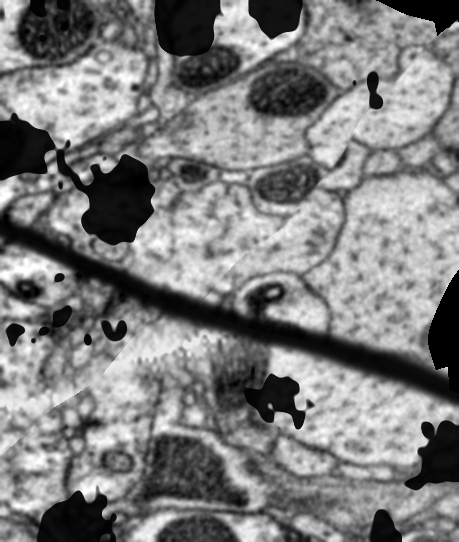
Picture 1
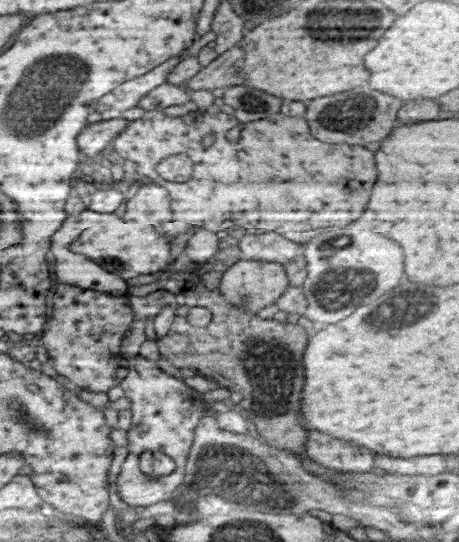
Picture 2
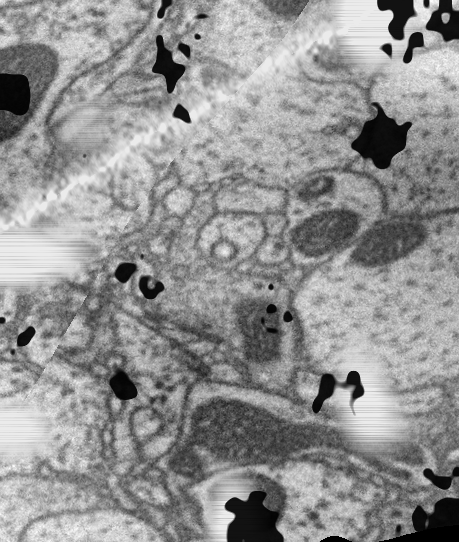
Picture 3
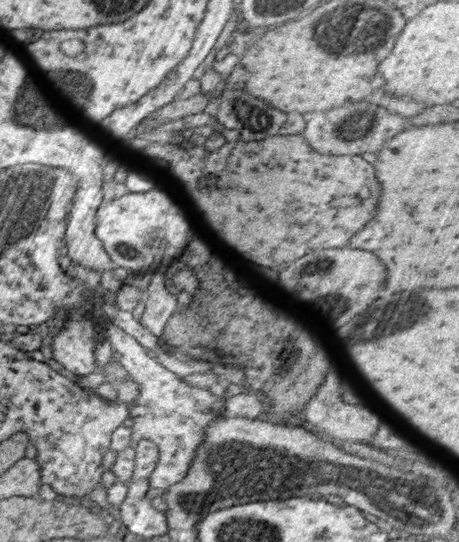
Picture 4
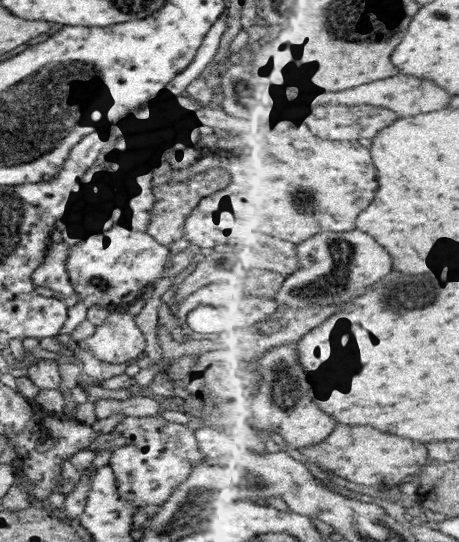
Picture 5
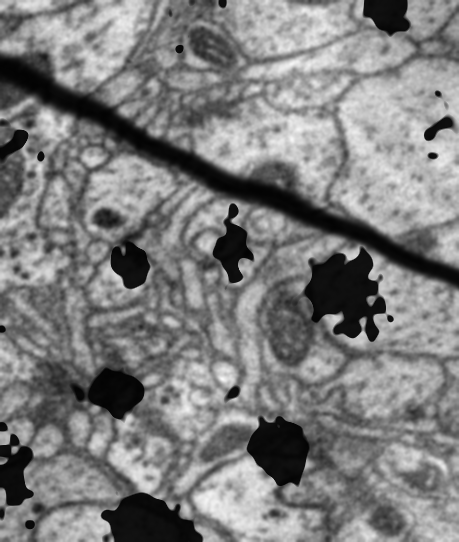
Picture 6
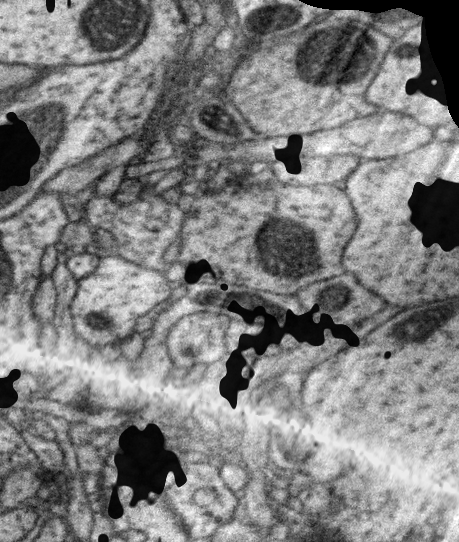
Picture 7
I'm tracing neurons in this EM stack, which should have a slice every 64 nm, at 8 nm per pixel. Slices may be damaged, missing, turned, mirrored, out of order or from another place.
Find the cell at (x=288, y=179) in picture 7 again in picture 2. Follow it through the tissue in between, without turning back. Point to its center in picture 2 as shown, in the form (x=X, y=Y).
(x=360, y=116)

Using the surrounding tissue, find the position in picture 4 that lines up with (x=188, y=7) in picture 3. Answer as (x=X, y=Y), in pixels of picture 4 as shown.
(x=229, y=44)

